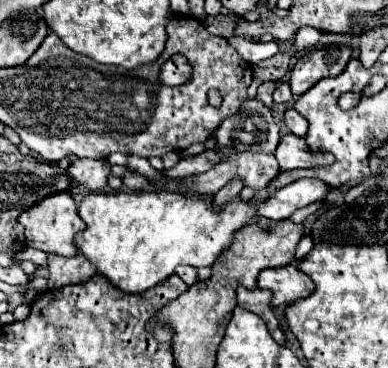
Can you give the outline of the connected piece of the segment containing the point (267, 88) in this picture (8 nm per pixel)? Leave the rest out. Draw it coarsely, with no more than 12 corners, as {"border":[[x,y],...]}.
{"border":[[275,80],[263,82],[257,88],[257,98],[265,106],[273,106],[271,94],[275,90]]}

